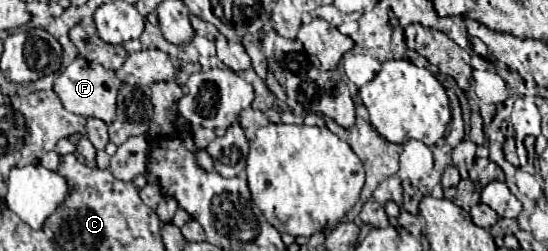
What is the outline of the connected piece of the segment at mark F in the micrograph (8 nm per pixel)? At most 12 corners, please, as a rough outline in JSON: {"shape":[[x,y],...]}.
{"shape":[[78,56],[54,80],[64,108],[114,122],[120,80]]}

